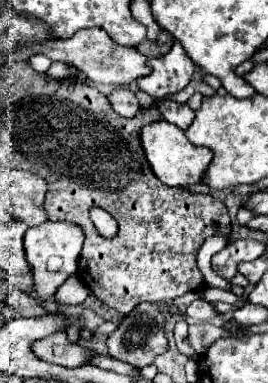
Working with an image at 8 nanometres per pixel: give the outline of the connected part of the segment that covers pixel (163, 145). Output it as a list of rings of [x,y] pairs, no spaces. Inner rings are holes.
[[[160,120],[154,124],[148,124],[140,130],[140,140],[146,152],[146,158],[154,170],[154,174],[166,184],[166,186],[174,186],[174,188],[190,188],[194,184],[202,184],[202,178],[206,174],[206,166],[210,166],[210,158],[214,154],[210,154],[210,150],[206,150],[206,146],[194,146],[184,130],[180,130],[178,126]]]

